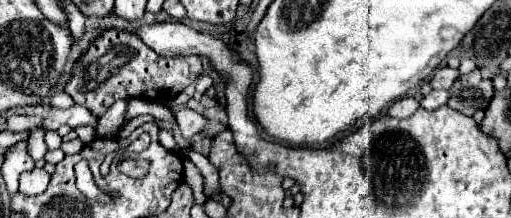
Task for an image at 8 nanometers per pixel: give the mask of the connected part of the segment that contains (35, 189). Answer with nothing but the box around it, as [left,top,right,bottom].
[18,168,50,196]

